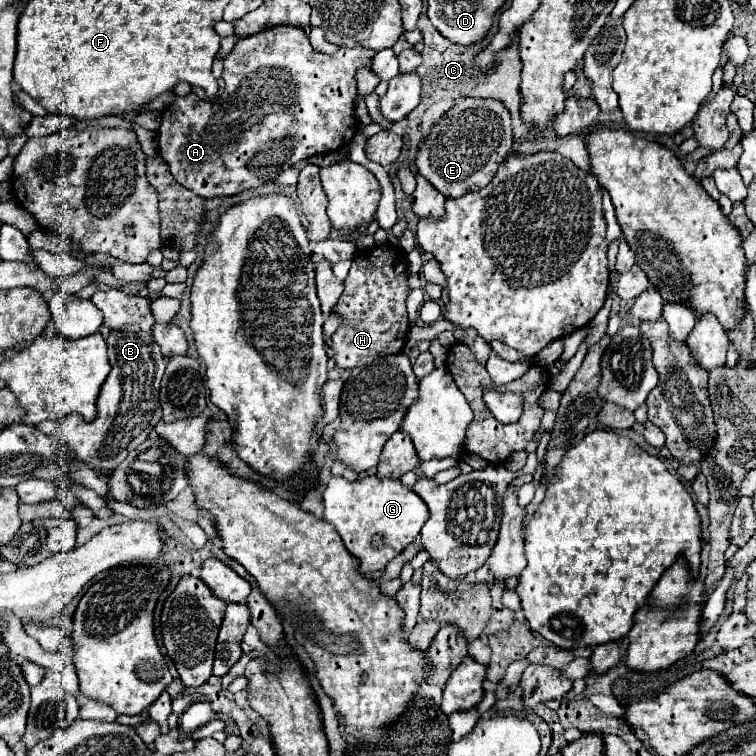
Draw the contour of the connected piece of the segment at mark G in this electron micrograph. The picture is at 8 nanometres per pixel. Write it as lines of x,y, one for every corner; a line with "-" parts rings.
332,477
324,491
322,519
336,527
346,549
360,561
358,571
370,575
372,571
382,571
390,559
414,541
428,519
428,507
400,479
364,477
350,483
344,477

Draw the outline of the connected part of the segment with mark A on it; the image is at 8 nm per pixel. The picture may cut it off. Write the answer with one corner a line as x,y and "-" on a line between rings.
270,27
266,31
260,31
256,35
250,35
250,37
244,37
244,39
238,39
234,49
226,55
224,59
224,91
220,95
220,99
214,103
214,101
202,101
202,107
200,107
200,97
190,93
188,97
176,97
176,101
164,111
162,115
162,125
158,129
158,151
160,151
160,157
168,163
170,167
170,173
174,175
174,179
192,189
196,195
200,197
224,197
224,195
234,195
234,193
240,193
244,189
254,189
274,177
278,177
284,169
288,169
290,165
302,161
302,159
308,159
312,155
320,155
320,153
328,153
328,151
338,151
340,147
346,147
348,145
348,129
350,129
350,139
354,137
356,133
356,117
354,115
354,93
356,93
356,69
360,65
370,65
370,59
372,59
374,51
368,51
364,47
354,47
354,49
338,49
334,55
324,55
324,53
318,53
312,49
310,41
308,41
308,35
300,29
300,27

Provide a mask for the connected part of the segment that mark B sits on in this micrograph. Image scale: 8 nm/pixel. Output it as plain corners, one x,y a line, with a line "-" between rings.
138,327
110,331
106,343
112,371
98,395
98,417
92,423
80,423
78,415
70,415
70,419
64,419
64,425
68,427
66,445
74,457
92,469
98,469
102,477
110,479
114,467
118,467
118,463
124,461
124,457
152,433
154,425
162,417
158,393
166,369
166,359
162,357
160,347
154,345
152,335
142,333

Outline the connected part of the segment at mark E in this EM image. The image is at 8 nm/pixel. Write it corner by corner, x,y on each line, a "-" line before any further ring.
464,97
442,117
432,133
424,139
416,155
418,173
426,177
444,197
462,197
464,193
486,187
496,175
498,165
512,151
512,117
508,107
498,99

